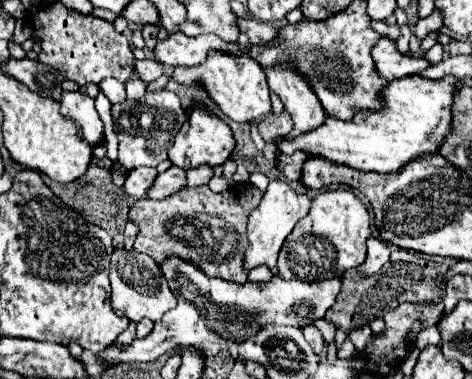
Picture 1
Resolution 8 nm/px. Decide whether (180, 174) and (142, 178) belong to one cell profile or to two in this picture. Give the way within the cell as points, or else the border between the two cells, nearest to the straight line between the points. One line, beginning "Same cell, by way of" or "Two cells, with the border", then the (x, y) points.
Two cells, with the border (147, 196), (149, 190), (152, 188), (152, 185), (154, 184), (155, 178), (159, 174)

